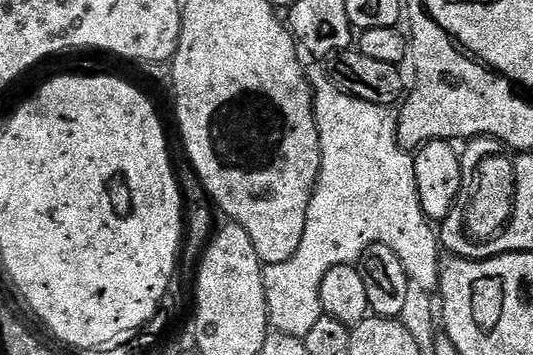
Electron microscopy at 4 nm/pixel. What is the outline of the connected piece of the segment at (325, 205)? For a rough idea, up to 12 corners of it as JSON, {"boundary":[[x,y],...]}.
{"boundary":[[306,68],[320,176],[294,258],[264,264],[268,323],[301,338],[322,278],[390,246],[439,289],[397,113]]}

